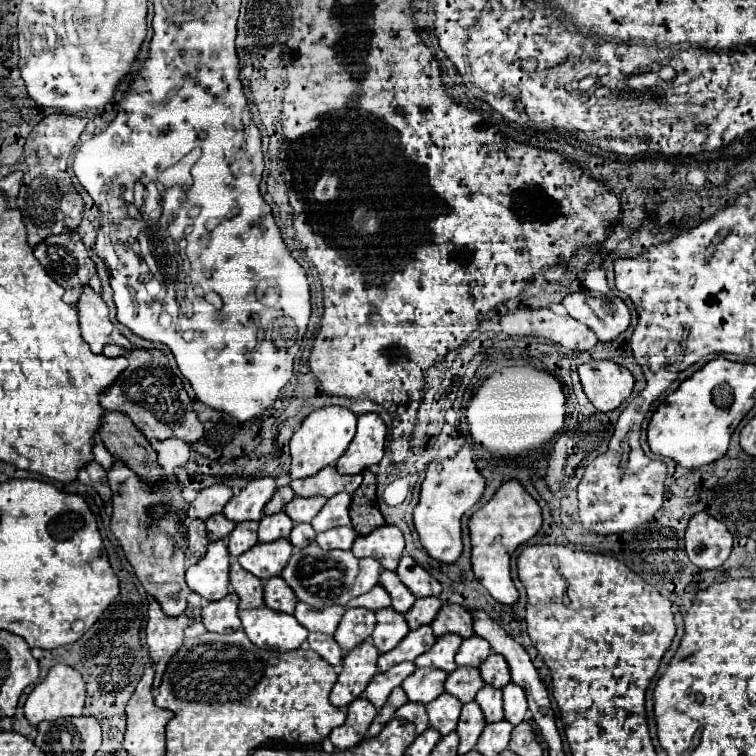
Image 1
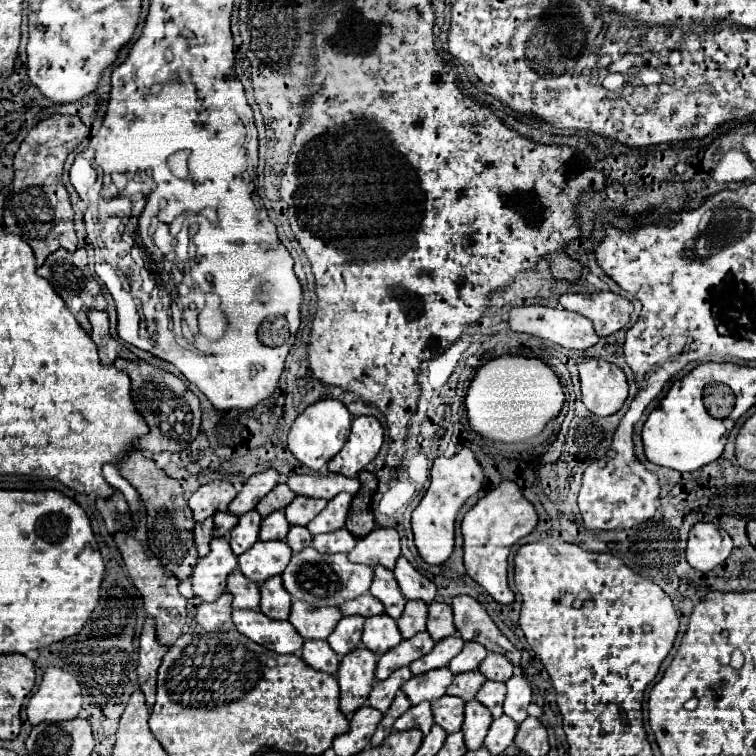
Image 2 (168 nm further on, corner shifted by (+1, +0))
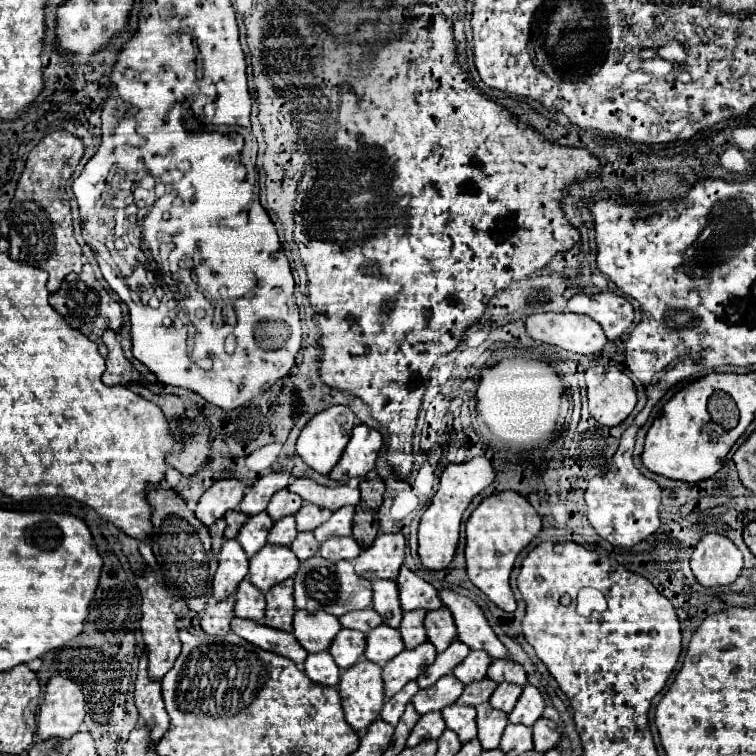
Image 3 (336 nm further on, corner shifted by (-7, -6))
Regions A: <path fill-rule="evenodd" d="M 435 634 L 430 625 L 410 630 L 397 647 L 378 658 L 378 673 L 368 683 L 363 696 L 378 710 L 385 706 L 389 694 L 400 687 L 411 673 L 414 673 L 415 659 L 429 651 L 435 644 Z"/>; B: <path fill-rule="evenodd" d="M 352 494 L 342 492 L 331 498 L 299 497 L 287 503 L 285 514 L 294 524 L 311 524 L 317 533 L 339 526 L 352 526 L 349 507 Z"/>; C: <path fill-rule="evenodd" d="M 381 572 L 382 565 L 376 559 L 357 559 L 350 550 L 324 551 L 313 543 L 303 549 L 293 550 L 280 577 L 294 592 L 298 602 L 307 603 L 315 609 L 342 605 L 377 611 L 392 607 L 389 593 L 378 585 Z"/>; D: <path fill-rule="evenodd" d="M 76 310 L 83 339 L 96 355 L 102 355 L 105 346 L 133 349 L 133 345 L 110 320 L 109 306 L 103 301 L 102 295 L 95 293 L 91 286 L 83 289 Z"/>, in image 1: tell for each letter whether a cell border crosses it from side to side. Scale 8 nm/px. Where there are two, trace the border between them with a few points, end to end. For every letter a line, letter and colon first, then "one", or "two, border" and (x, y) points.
A: two, border (413, 662), (397, 662), (386, 670), (378, 672)
B: two, border (328, 498), (312, 517), (310, 523)
C: two, border (377, 585), (367, 592), (355, 596), (347, 606)
D: one

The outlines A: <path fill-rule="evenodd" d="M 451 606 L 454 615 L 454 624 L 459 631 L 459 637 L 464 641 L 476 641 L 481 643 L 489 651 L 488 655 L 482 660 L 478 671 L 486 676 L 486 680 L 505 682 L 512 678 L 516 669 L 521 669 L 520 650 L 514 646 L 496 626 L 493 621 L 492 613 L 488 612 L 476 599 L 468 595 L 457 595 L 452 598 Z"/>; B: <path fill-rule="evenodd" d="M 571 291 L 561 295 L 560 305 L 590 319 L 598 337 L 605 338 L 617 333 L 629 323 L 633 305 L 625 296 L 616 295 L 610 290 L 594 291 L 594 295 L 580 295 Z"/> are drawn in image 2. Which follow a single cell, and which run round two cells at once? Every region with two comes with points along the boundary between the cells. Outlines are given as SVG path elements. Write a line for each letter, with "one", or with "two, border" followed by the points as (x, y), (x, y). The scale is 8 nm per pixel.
A: two, border (489, 652), (498, 651), (516, 668)
B: one

